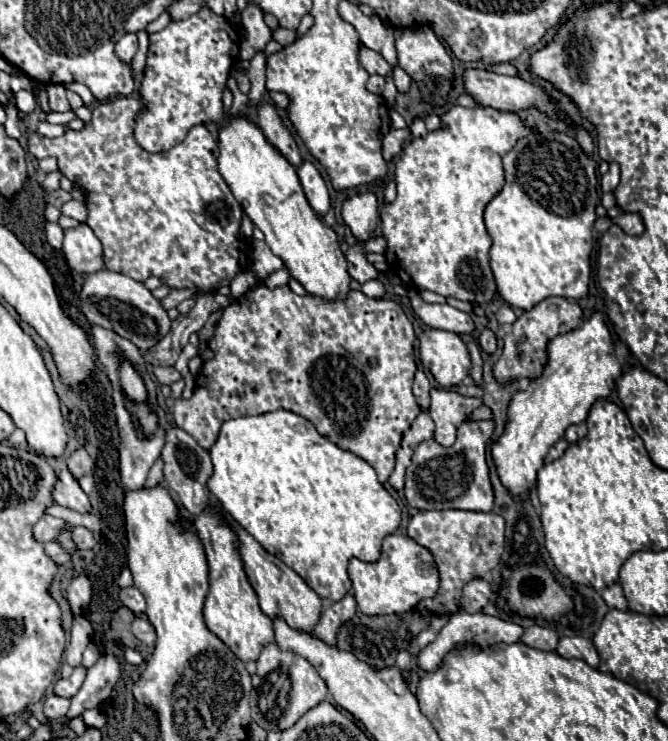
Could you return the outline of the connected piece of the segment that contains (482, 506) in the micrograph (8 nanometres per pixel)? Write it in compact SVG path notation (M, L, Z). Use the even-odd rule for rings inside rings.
M466 421L458 427L458 439L452 447L440 447L434 439L420 443L412 465L406 471L404 495L416 509L468 509L492 511L494 489L486 463L486 445L494 433L494 421Z

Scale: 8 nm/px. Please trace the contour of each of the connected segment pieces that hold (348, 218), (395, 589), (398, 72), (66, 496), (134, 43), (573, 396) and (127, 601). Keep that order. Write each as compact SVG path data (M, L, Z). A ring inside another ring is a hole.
M374 191L354 193L352 197L348 197L342 203L342 217L360 243L368 241L380 221Z
M388 535L382 543L382 557L376 563L352 559L348 565L348 577L354 587L352 591L358 603L358 611L364 615L410 613L418 601L434 597L440 585L438 569L430 551L404 535Z
M400 67L394 69L394 85L398 89L398 93L408 93L410 91L410 85L412 85L412 79L406 71L402 71Z
M64 469L58 473L58 483L56 483L56 491L54 491L54 499L58 505L74 509L74 511L90 511L90 501L86 497L86 493L80 489L76 477Z
M134 33L124 35L124 37L116 43L116 49L114 49L116 57L118 57L120 61L128 63L128 65L132 63L132 59L134 59L136 51L138 51L138 39L136 39L136 35L134 35Z
M594 313L576 331L552 339L552 343L548 343L548 357L544 375L530 381L530 387L516 393L510 401L506 429L492 445L492 459L502 483L512 495L520 495L520 499L528 497L528 489L536 481L536 473L544 465L548 449L564 437L568 425L586 421L596 399L608 397L622 373L614 355L610 331L600 313Z
M128 587L128 589L122 589L120 591L120 601L132 609L136 615L142 615L146 611L146 599L144 595L136 589L136 587Z

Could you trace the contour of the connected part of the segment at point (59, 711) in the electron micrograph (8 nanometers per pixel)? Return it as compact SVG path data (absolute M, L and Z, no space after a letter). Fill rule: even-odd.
M50 693L46 697L46 701L44 701L44 715L48 719L60 719L60 717L66 717L68 707L70 707L70 699L68 697L60 697L60 695Z

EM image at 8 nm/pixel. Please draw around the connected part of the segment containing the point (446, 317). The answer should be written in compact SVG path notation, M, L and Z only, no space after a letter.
M410 291L410 301L412 301L412 307L416 311L416 315L428 325L428 327L434 327L434 329L444 329L444 331L452 331L452 333L472 333L474 331L474 323L470 319L468 313L464 311L458 311L454 307L450 307L448 303L426 303L422 301L416 291Z

